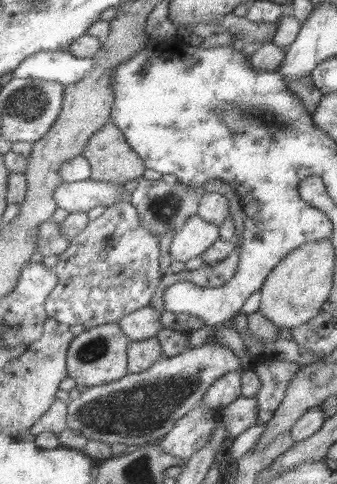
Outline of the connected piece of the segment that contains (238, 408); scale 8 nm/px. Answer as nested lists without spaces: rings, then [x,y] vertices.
[[[239,396],[234,402],[219,412],[219,421],[223,422],[230,438],[240,436],[244,430],[257,424],[258,405],[255,398]]]

